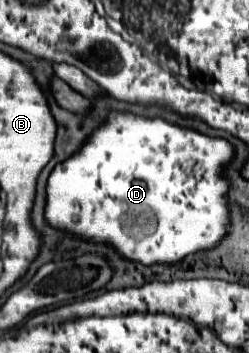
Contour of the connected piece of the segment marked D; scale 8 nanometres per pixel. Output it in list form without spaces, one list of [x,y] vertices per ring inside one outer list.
[[[111,113],[107,123],[85,141],[79,153],[55,165],[47,183],[45,219],[53,227],[111,243],[121,251],[121,255],[141,261],[143,265],[173,263],[195,251],[215,247],[227,233],[229,185],[223,177],[223,167],[231,157],[233,145],[225,139],[205,137],[163,119]]]

